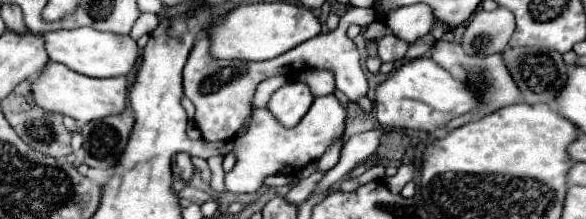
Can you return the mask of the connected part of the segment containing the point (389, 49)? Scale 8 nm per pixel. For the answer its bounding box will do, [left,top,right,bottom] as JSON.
[379,33,409,63]

